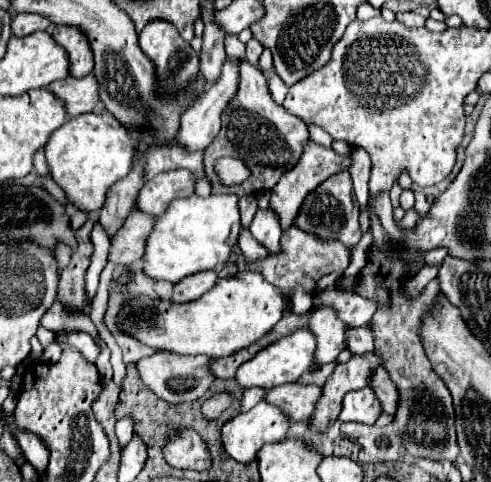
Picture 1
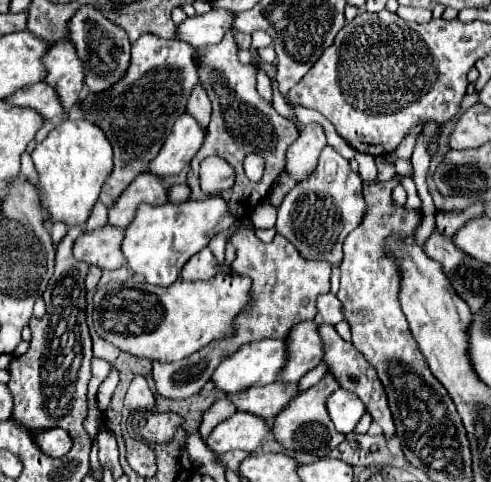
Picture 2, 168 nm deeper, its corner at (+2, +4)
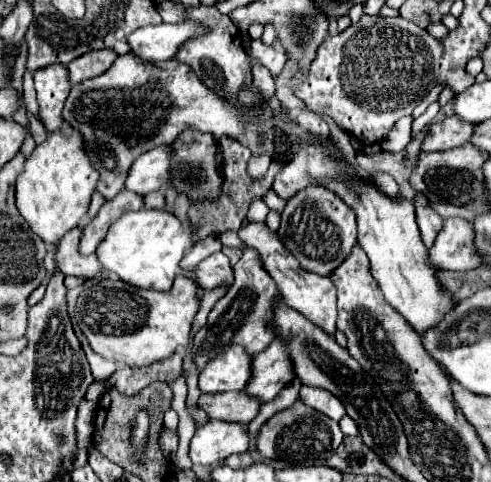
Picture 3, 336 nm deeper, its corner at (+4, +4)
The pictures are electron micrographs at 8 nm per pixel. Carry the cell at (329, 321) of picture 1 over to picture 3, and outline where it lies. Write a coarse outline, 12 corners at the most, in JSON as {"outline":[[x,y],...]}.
{"outline":[[285,347],[253,355],[243,393],[267,403],[291,381]]}

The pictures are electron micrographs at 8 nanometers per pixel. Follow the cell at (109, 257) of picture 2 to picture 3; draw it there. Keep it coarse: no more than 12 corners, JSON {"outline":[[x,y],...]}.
{"outline":[[75,227],[57,245],[63,275],[91,279],[101,271],[97,255],[79,255]]}

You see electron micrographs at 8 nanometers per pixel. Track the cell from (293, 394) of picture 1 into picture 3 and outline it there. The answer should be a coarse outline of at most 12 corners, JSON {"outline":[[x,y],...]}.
{"outline":[[245,393],[201,395],[209,421],[249,425],[261,403]]}

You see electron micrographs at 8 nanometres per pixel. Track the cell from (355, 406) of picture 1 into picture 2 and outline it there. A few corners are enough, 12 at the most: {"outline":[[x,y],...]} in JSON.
{"outline":[[347,389],[327,399],[337,431],[351,433],[367,413]]}

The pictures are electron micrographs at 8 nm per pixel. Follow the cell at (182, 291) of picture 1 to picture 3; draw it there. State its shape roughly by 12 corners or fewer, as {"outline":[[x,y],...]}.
{"outline":[[219,251],[195,271],[203,289],[234,282],[229,259]]}

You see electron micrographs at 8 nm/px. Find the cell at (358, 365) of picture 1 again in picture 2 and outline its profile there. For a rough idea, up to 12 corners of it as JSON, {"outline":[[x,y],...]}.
{"outline":[[327,373],[277,415],[285,449],[327,457],[345,439],[327,411]]}

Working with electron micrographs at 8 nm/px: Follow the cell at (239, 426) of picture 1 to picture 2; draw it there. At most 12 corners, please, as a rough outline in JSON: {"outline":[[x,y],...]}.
{"outline":[[237,411],[211,431],[215,453],[261,449],[271,425]]}

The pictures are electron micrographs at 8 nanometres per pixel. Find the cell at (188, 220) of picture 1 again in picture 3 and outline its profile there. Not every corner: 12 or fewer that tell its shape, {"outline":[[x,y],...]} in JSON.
{"outline":[[157,209],[121,215],[97,247],[121,281],[169,291],[195,239]]}

